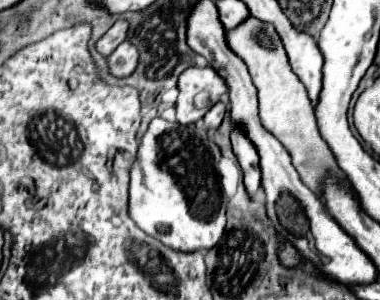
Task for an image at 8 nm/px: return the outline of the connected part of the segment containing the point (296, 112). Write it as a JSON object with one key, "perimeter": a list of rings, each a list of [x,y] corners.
{"perimeter":[[[249,16],[245,22],[241,22],[241,26],[227,30],[225,42],[247,64],[253,84],[259,90],[259,116],[261,116],[263,126],[275,138],[281,138],[281,144],[289,150],[293,158],[293,166],[301,174],[301,180],[315,194],[319,194],[319,198],[323,198],[321,188],[319,188],[323,174],[333,172],[335,176],[341,176],[343,180],[345,180],[345,174],[341,174],[329,146],[323,142],[317,130],[317,122],[315,122],[315,114],[313,114],[313,106],[309,102],[307,90],[305,86],[301,86],[301,80],[293,74],[287,54],[283,50],[281,38],[275,32],[273,24],[267,24]]]}

